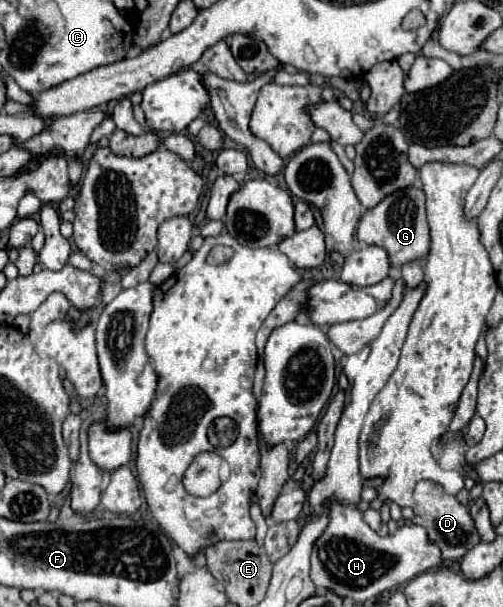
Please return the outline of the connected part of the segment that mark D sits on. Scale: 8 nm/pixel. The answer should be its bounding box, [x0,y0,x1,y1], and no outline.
[413,481,479,561]

